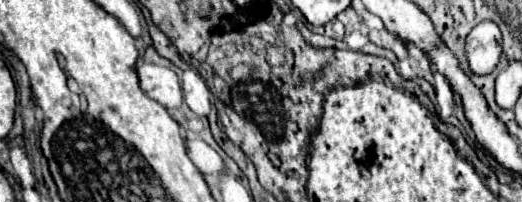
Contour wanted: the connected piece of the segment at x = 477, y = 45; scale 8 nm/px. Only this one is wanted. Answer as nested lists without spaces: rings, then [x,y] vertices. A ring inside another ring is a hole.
[[[484,20],[466,38],[466,56],[474,74],[490,74],[502,52],[502,32],[496,22]]]

